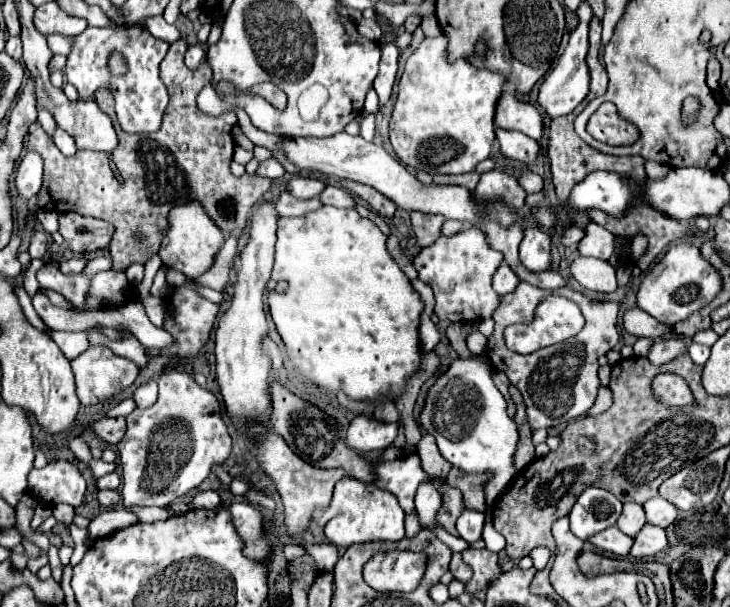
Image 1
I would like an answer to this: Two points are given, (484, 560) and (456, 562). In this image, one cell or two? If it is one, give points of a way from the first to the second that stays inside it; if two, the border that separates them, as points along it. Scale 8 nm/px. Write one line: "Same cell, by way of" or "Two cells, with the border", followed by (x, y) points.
Two cells, with the border (462, 553), (463, 561), (467, 563), (467, 565), (470, 565), (471, 569), (473, 569), (473, 577), (471, 577), (471, 580), (466, 584)

